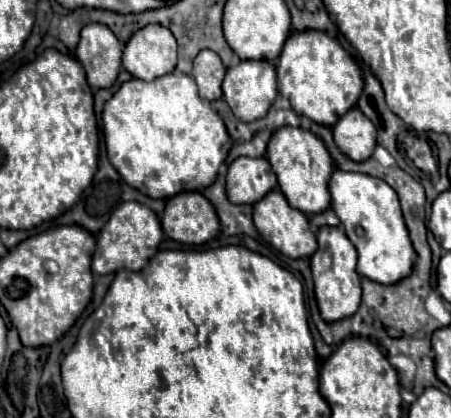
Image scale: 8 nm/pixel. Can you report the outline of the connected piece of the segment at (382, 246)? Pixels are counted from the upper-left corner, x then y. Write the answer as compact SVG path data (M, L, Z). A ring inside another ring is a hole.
M343 170L333 172L329 180L329 192L333 198L331 208L339 216L347 232L347 238L353 242L357 250L357 274L385 286L397 284L403 278L411 276L417 254L401 214L397 192L379 178L359 172L343 172ZM357 226L365 230L363 236L355 234Z

